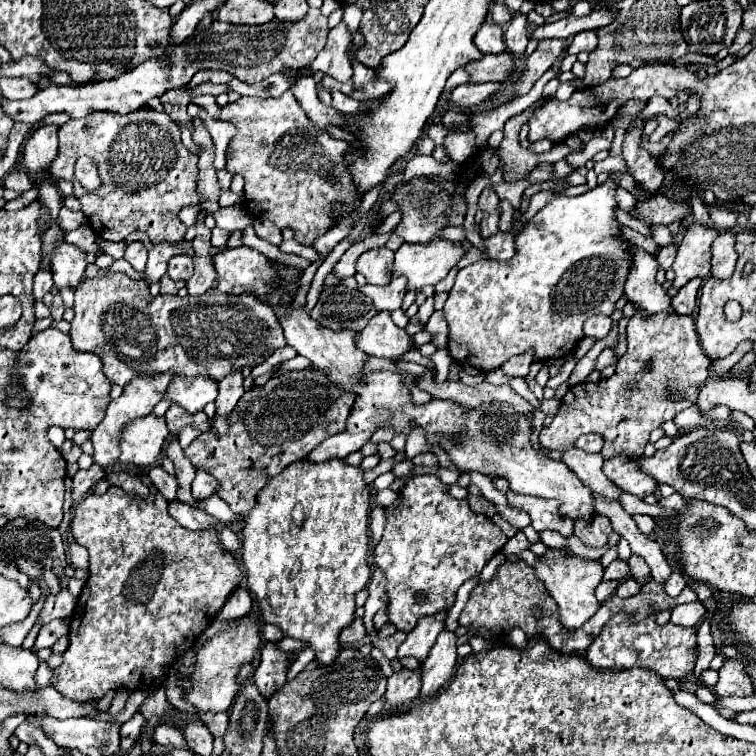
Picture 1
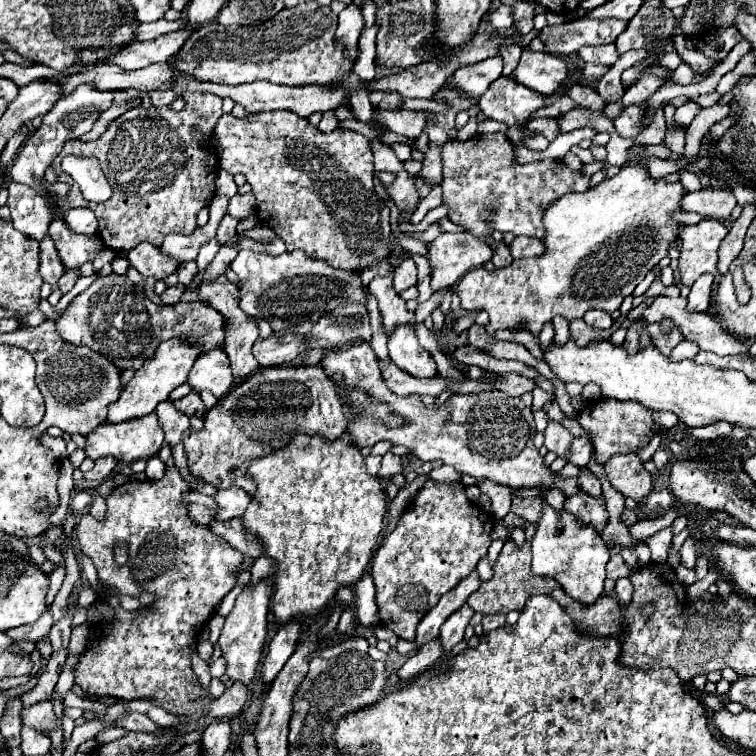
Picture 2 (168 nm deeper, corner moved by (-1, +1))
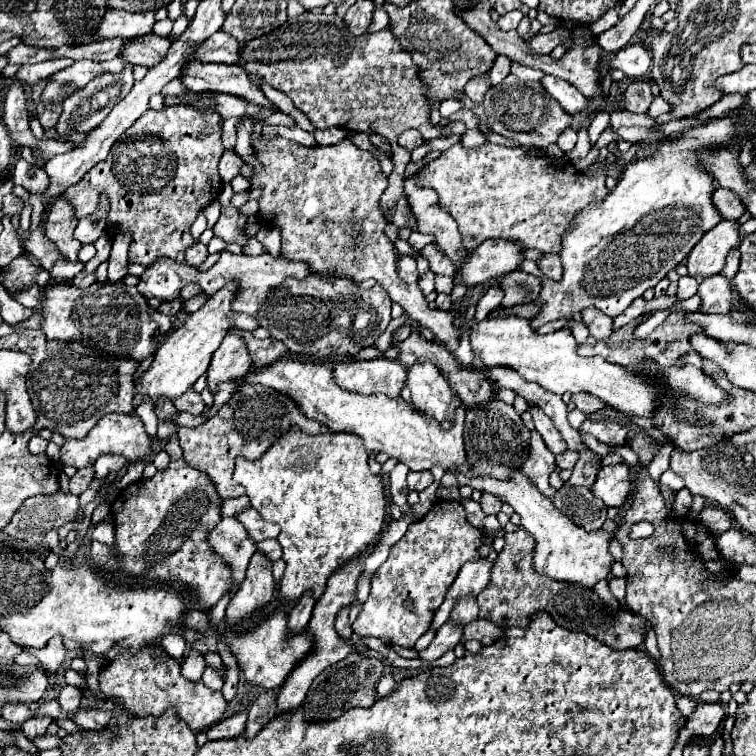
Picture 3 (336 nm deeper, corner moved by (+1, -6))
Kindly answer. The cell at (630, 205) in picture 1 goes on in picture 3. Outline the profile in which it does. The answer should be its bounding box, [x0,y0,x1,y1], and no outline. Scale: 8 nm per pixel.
[686,220,740,282]

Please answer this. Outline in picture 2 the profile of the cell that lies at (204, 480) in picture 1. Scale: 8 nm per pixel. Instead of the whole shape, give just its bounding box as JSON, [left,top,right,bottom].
[212,487,250,521]

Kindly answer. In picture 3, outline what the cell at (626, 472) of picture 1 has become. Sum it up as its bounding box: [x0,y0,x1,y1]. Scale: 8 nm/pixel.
[592,464,630,508]

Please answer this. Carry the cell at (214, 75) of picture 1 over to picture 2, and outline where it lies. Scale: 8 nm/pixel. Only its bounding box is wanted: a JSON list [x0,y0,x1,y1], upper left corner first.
[52,91,222,251]

